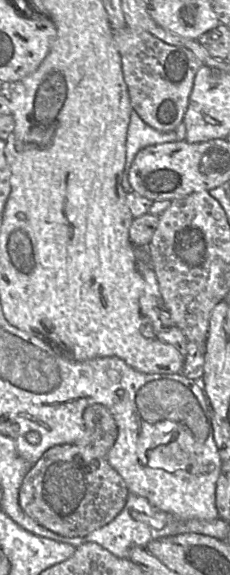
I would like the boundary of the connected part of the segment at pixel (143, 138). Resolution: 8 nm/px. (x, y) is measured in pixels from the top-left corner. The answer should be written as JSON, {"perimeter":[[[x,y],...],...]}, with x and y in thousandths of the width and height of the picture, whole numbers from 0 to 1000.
{"perimeter":[[[574,191],[548,240],[548,283],[530,310],[530,322],[548,334],[565,334],[557,299],[591,268],[622,257],[722,247],[765,247],[770,233],[757,228],[691,230],[617,210]]]}

